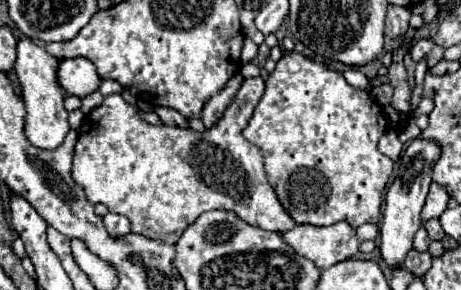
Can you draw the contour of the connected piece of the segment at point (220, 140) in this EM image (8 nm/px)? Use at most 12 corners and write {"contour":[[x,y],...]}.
{"contour":[[244,79],[202,133],[122,95],[86,115],[72,179],[132,233],[176,243],[204,211],[296,221],[242,137]]}

